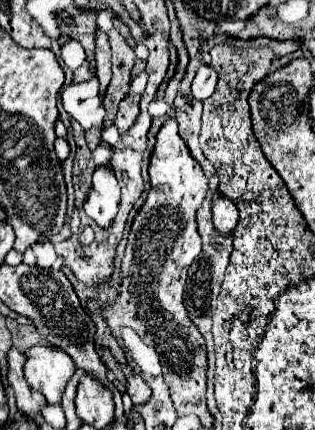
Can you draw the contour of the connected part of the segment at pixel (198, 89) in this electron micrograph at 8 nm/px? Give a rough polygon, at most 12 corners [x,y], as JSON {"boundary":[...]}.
{"boundary":[[202,65],[192,81],[192,95],[208,99],[218,83],[218,73]]}

